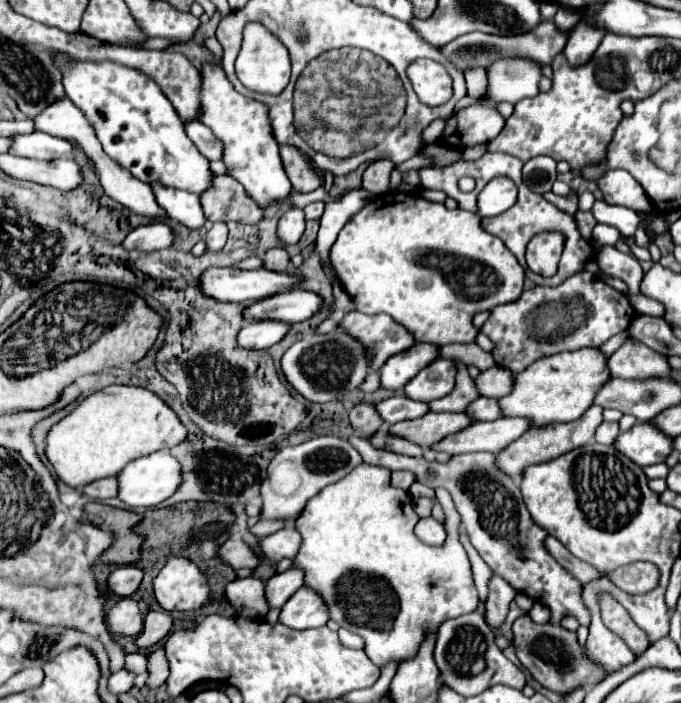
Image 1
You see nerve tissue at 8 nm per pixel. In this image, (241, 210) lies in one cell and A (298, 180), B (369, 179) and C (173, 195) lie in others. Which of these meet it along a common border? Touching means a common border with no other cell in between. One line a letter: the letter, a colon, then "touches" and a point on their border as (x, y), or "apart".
A: apart
B: apart
C: touches (203, 210)

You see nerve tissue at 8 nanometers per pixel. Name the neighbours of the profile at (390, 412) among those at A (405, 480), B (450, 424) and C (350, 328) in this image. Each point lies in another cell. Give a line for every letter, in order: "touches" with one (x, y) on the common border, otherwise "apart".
A: apart
B: touches (407, 419)
C: apart

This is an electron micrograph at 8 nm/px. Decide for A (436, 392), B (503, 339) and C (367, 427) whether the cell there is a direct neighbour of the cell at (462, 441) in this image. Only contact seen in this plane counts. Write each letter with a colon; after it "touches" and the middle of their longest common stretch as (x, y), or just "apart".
A: apart
B: apart
C: apart

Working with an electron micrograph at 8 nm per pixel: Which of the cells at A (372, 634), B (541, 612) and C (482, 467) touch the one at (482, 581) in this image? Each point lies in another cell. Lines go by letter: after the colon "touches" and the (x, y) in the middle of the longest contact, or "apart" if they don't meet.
A: touches (470, 565)
B: apart
C: touches (477, 551)

